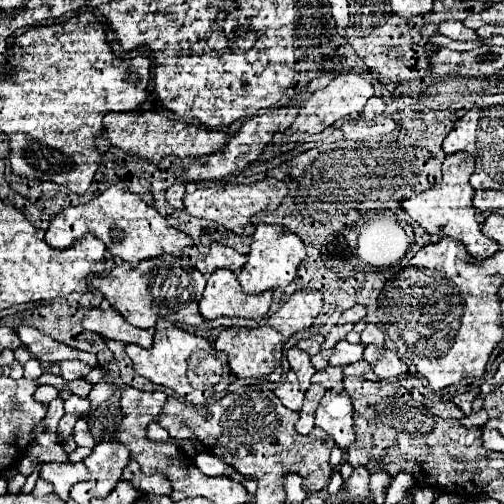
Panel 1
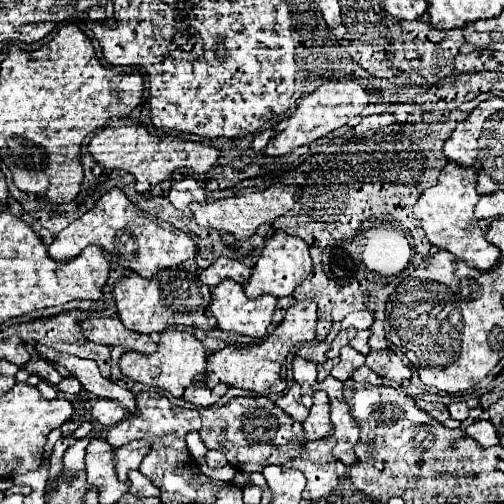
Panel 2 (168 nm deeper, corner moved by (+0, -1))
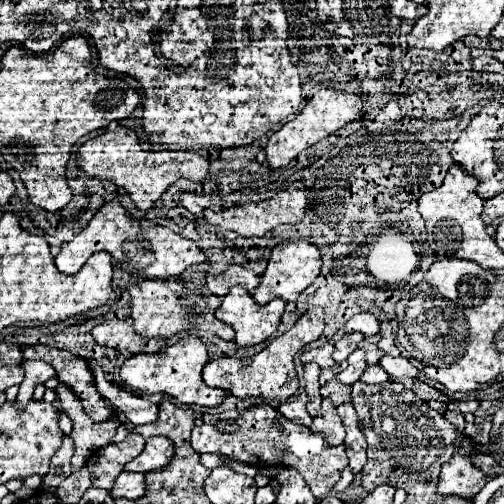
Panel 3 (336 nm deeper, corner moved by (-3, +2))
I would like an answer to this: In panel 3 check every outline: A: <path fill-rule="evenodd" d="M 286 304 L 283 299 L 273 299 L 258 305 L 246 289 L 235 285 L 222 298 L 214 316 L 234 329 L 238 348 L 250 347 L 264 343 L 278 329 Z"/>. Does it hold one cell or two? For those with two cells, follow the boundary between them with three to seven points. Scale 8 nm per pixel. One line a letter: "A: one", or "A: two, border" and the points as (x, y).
A: one

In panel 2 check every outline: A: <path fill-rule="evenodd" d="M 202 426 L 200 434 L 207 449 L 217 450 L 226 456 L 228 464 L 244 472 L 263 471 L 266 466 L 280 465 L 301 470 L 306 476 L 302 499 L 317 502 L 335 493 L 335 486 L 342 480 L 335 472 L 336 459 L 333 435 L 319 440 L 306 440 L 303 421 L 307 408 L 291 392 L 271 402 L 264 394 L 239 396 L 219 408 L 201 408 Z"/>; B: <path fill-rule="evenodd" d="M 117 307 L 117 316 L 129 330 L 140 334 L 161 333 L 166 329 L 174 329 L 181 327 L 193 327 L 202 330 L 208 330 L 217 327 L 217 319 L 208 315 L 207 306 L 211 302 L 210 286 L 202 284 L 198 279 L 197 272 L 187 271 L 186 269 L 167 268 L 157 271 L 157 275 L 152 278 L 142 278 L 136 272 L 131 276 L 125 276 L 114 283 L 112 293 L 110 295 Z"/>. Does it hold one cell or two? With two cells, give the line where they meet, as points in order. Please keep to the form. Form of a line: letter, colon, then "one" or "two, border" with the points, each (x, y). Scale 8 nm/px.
A: two, border (274, 402), (281, 410), (301, 423)
B: one

